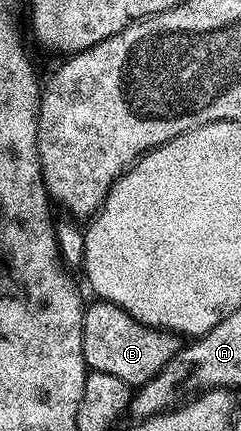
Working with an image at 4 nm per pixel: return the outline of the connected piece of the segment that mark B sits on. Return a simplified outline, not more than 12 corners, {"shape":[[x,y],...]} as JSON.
{"shape":[[108,301],[84,308],[90,372],[138,387],[179,352]]}

